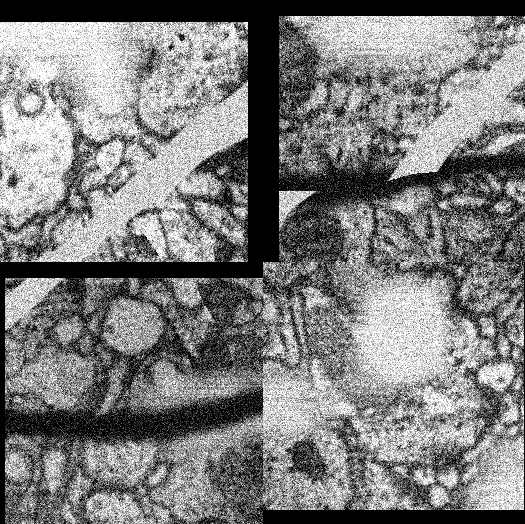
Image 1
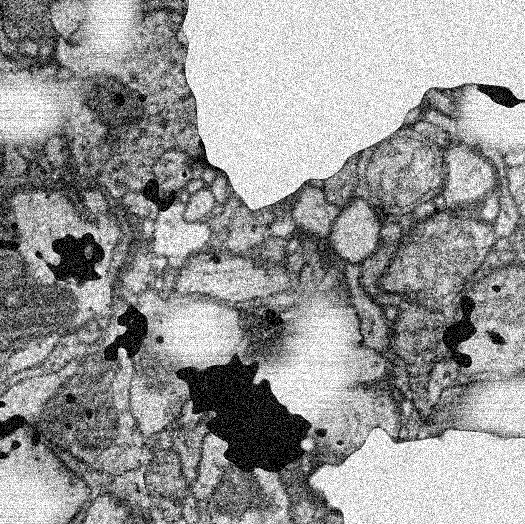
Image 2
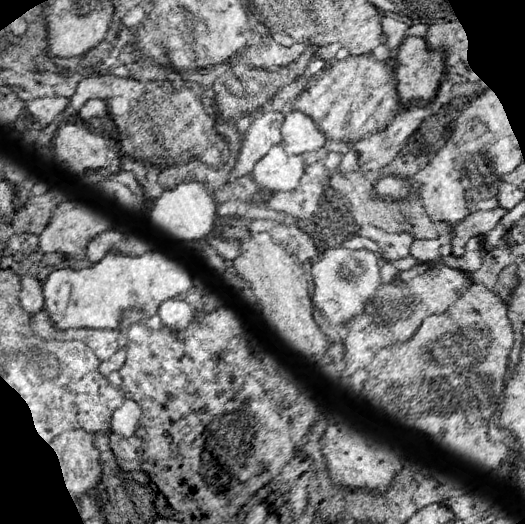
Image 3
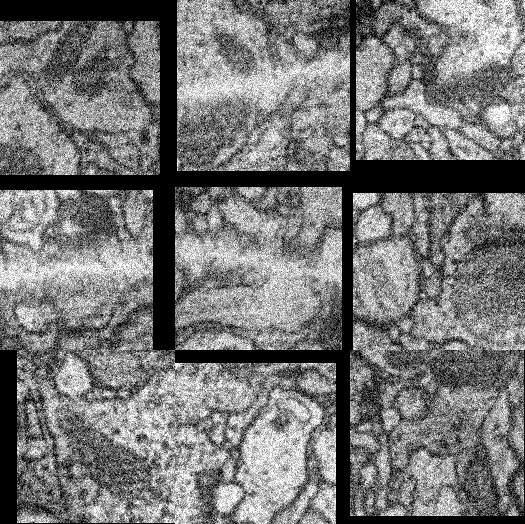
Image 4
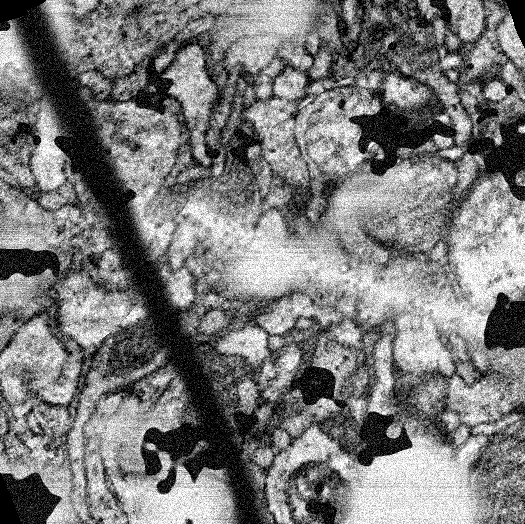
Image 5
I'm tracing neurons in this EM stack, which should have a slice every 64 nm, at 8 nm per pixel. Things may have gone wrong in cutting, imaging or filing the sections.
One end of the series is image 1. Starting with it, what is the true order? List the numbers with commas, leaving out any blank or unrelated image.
1, 4, 3, 2, 5

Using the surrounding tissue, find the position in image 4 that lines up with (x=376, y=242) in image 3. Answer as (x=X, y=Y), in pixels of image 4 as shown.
(x=418, y=382)

